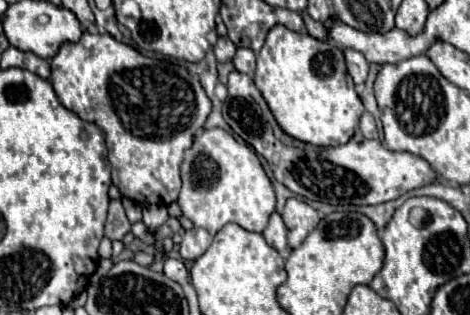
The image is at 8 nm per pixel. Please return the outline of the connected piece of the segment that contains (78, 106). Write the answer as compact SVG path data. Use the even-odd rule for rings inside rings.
M83 32L77 44L61 46L59 54L51 58L53 90L59 102L75 112L81 120L97 124L107 142L113 184L119 188L123 198L131 198L141 206L151 204L173 204L181 190L181 158L183 152L193 146L197 130L203 128L211 114L211 100L207 98L197 76L189 74L187 68L167 60L147 58L135 48L115 40L111 34L89 34Z

